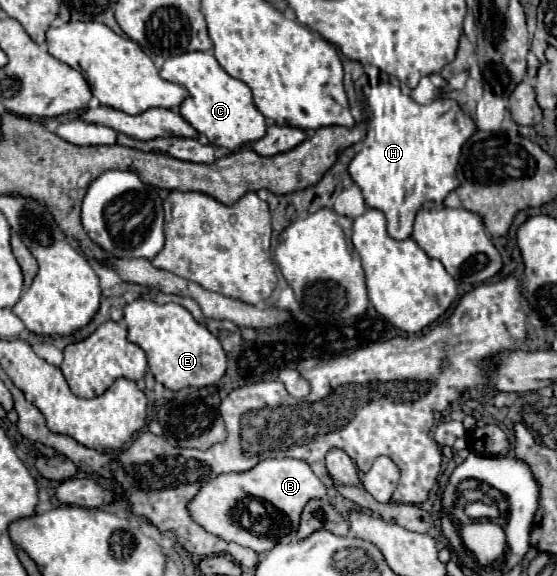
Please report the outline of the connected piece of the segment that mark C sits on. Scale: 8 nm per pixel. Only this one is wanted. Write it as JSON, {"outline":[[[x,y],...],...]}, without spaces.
{"outline":[[[186,52],[168,58],[160,70],[160,76],[188,90],[190,96],[180,104],[180,114],[188,124],[196,128],[198,134],[208,138],[208,144],[238,150],[242,144],[252,144],[256,142],[256,138],[264,136],[266,118],[254,106],[250,88],[242,80],[226,74],[214,54]]]}

